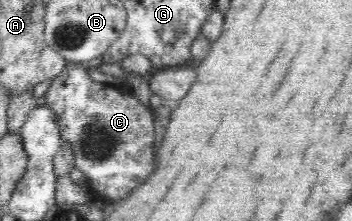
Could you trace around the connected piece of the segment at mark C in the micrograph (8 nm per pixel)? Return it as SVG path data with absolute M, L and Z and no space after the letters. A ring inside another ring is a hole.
M68 64L57 75L46 91L45 105L57 114L61 126L61 141L72 148L74 165L86 176L84 188L94 192L102 201L118 203L138 187L154 171L154 118L153 112L130 93L122 93L113 86L107 86L90 78L90 71L81 64Z

